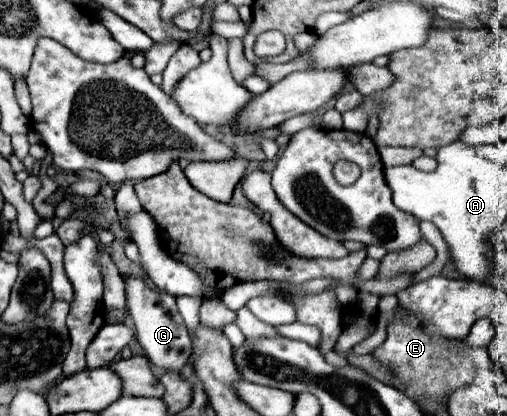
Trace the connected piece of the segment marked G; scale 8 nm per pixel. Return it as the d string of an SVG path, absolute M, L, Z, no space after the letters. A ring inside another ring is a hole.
M128 276L128 278L124 278L124 284L126 284L126 308L136 324L138 342L146 350L148 360L154 366L164 368L166 372L170 372L170 370L180 372L182 366L188 362L192 342L188 336L186 324L176 308L176 300L170 294L160 292L158 288L150 286L146 282L146 278L142 278L142 276Z

